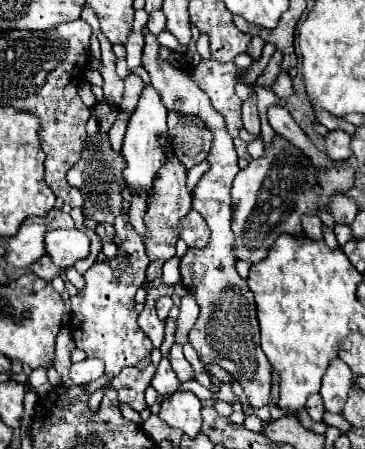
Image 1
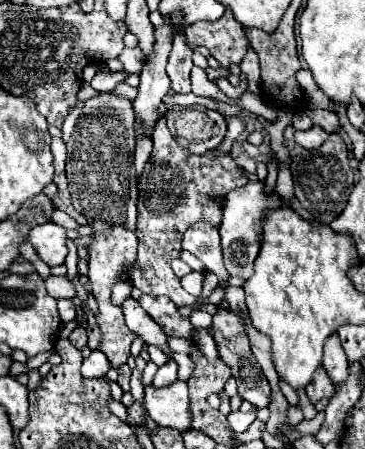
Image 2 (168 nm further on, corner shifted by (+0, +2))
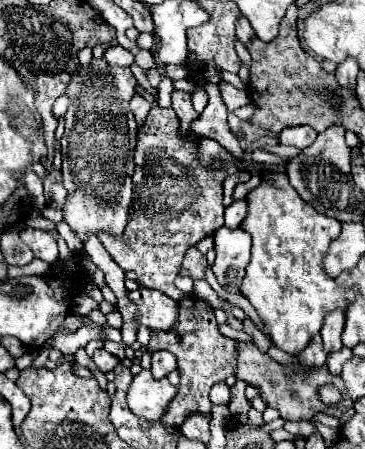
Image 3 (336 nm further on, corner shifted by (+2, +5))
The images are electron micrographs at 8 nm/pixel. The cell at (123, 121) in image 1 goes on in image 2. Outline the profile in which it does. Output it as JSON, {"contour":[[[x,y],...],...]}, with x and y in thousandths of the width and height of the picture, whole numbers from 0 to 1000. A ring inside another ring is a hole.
{"contour":[[[342,105],[342,109],[332,114],[332,122],[326,122],[326,136],[337,140],[337,158],[342,158],[342,163],[370,163],[370,167],[381,167],[386,154],[392,154],[392,145],[397,145],[397,122],[381,114],[381,105],[370,105],[370,109]]]}

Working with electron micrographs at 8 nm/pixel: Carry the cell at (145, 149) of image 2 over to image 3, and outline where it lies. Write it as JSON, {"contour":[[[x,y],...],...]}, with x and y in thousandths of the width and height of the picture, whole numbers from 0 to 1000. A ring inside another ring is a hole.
{"contour":[[[364,214],[364,223],[359,223],[359,245],[364,245],[364,254],[370,254],[370,267],[375,267],[375,276],[386,276],[386,267],[403,258],[403,249],[414,245],[414,227],[403,227],[397,218],[386,218],[386,214]]]}

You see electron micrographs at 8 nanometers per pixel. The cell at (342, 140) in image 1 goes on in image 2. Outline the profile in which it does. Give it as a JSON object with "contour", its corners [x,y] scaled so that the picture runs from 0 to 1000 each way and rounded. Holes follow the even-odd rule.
{"contour":[[[858,278],[847,292],[814,292],[808,314],[836,332],[868,332],[885,323],[885,314],[901,305],[896,292],[885,292],[874,278]]]}

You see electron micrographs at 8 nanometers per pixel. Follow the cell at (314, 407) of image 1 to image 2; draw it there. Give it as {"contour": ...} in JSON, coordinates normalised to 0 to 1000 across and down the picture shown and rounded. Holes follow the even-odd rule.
{"contour":[[[885,817],[868,822],[868,835],[858,835],[858,853],[847,853],[847,862],[836,862],[836,871],[841,871],[841,884],[858,902],[874,889],[890,889],[890,884],[912,880],[912,853],[901,853]]]}

